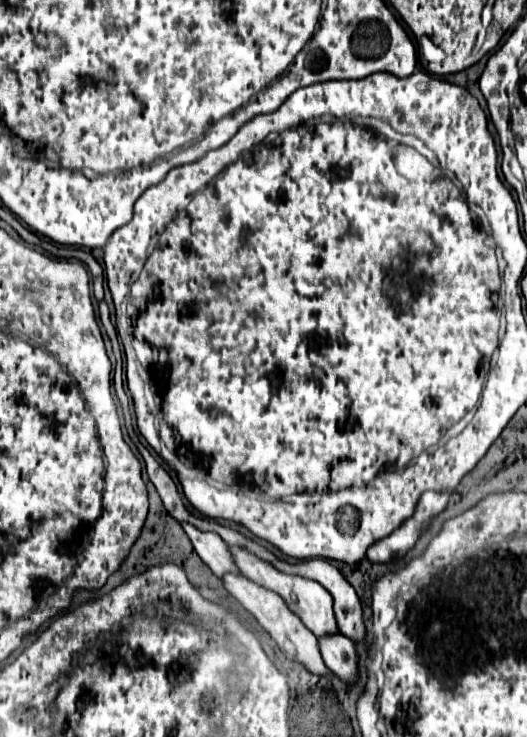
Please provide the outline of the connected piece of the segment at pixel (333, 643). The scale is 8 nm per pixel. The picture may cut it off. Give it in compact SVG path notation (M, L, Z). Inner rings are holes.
M338 632L338 634L326 634L326 636L318 638L318 646L320 646L320 654L324 658L324 664L336 676L354 684L358 678L354 642Z

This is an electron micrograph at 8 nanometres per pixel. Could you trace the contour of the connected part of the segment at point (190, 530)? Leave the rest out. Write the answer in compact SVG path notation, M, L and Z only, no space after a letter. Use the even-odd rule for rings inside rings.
M182 522L182 528L188 534L188 538L190 538L196 554L202 558L202 562L218 578L222 578L222 574L226 574L226 572L238 572L238 568L232 562L230 552L226 550L224 540L218 534L214 534L214 532L202 532L202 530L198 530L196 526L192 526L188 522Z

